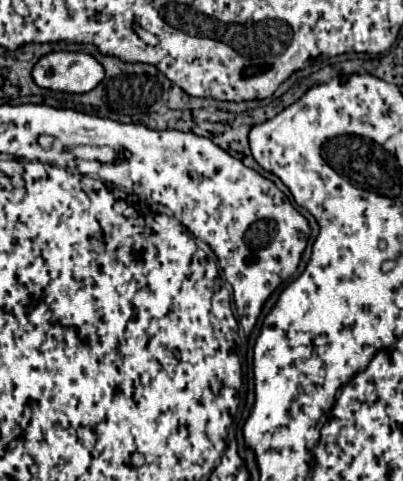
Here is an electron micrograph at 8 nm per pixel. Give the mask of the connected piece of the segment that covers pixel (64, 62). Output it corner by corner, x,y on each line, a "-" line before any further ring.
53,51
43,55
33,67
33,79
39,87
67,93
87,93
105,75
105,69
89,53

